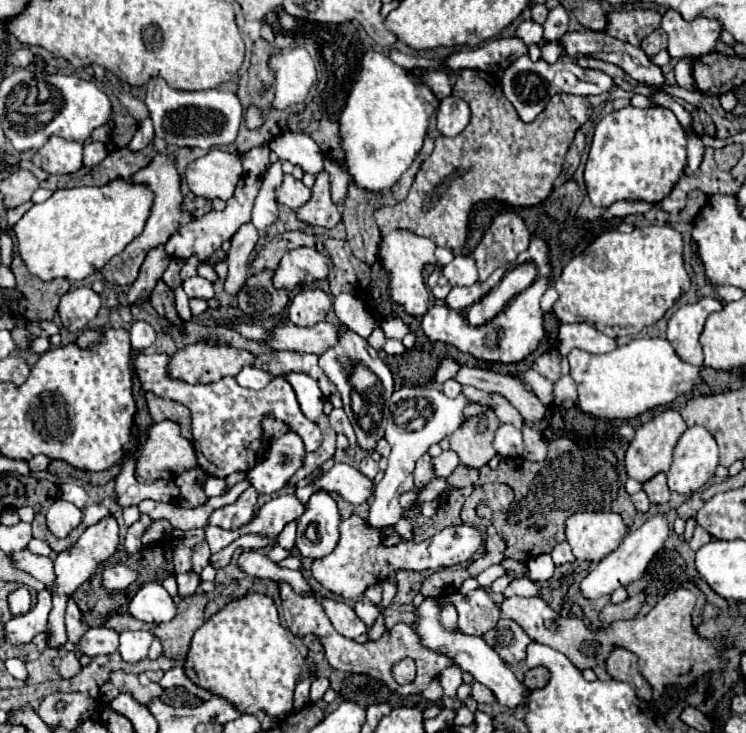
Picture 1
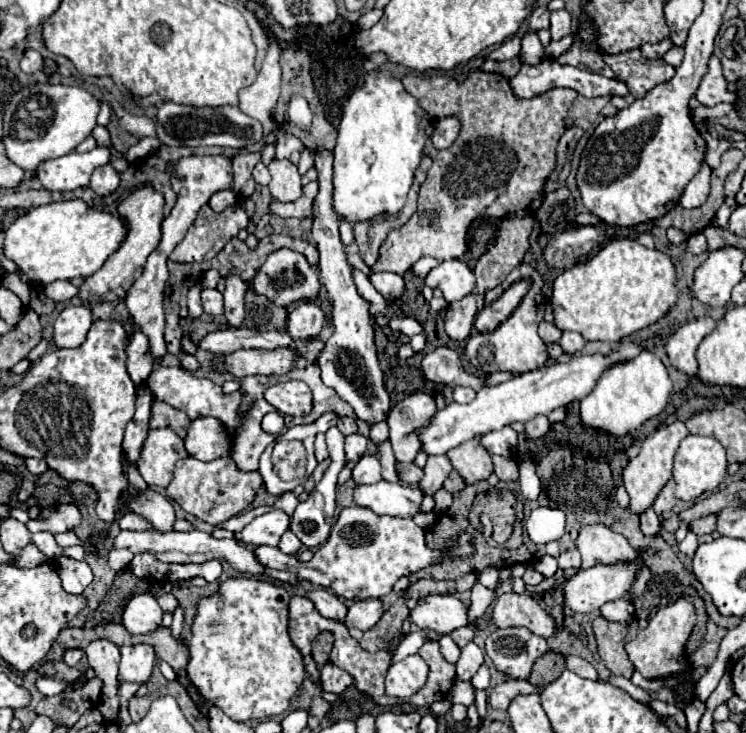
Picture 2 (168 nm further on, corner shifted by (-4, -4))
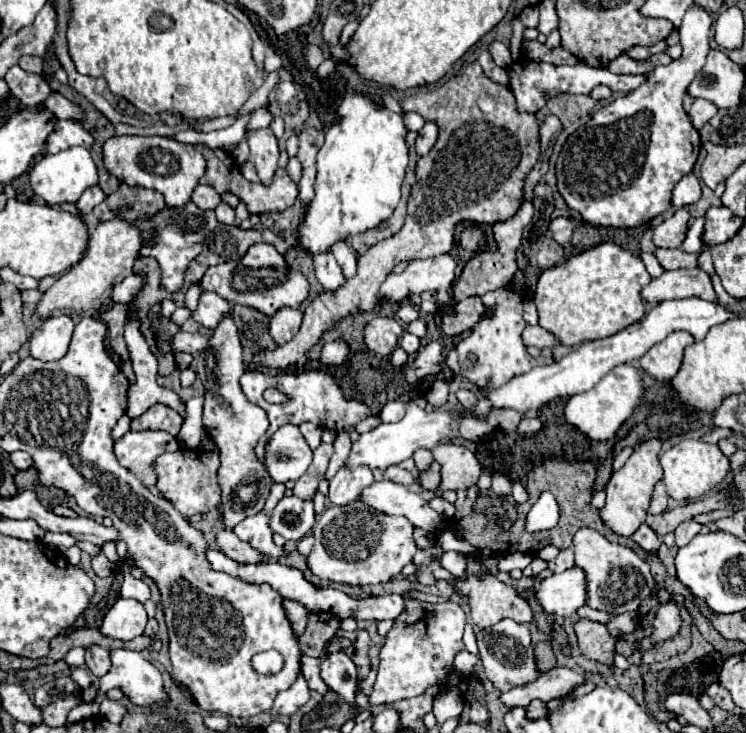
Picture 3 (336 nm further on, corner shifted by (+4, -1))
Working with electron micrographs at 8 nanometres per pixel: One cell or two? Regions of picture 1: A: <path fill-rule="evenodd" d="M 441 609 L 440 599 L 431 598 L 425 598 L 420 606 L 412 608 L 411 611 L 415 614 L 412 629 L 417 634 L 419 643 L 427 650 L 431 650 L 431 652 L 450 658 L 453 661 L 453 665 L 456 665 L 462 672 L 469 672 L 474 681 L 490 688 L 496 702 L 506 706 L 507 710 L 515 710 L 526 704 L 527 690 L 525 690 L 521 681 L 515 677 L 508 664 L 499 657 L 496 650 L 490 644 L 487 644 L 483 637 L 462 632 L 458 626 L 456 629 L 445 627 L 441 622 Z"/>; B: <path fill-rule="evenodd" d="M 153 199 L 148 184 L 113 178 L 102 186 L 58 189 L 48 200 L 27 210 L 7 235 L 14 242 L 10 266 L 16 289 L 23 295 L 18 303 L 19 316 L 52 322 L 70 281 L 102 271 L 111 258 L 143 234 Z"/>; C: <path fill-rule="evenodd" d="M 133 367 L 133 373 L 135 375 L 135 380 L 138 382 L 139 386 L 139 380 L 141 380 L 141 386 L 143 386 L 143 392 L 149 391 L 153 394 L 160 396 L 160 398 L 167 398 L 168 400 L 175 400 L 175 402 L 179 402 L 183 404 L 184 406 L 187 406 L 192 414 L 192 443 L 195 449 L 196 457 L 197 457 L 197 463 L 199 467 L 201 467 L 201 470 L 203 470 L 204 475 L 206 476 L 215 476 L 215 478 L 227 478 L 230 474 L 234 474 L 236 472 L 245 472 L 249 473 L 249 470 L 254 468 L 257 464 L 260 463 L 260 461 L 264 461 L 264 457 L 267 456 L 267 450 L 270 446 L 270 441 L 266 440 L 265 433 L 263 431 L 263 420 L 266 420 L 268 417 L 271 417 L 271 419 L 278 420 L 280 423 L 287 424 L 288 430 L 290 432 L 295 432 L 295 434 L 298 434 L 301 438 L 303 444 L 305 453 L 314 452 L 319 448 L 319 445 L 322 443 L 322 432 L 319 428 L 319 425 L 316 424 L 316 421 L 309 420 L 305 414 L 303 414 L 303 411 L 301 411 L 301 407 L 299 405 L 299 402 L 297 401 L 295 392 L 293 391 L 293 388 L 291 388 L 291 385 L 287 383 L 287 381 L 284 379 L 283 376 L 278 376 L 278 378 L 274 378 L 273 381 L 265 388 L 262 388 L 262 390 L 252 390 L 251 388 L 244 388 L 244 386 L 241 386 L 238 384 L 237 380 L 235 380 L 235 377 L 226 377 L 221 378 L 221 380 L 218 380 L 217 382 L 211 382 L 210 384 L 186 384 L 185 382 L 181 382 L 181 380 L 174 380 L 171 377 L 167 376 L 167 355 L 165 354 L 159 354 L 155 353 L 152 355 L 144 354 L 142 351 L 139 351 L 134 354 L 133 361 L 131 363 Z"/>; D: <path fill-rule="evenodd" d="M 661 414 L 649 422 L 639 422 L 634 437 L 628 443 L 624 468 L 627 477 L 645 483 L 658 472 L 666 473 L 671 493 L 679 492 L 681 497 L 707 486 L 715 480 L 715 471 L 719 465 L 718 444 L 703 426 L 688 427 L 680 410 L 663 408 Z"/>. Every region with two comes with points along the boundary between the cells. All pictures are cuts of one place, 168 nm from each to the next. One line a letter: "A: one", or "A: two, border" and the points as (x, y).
A: one
B: two, border (13, 227), (20, 258), (32, 274), (44, 280), (65, 277), (69, 281)
C: one
D: two, border (687, 426), (674, 445), (670, 466), (666, 472)

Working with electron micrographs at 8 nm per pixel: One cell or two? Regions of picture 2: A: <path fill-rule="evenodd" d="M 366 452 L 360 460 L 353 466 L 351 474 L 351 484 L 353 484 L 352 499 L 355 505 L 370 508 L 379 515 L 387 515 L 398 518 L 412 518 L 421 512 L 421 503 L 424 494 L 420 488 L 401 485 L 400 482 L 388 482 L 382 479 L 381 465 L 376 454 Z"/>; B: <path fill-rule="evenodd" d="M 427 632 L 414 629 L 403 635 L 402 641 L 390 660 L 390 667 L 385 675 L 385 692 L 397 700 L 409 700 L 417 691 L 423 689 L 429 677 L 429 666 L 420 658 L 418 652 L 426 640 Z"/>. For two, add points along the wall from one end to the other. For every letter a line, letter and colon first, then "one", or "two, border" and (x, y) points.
A: two, border (381, 478), (374, 483), (353, 485)
B: two, border (417, 654), (410, 654), (390, 666)

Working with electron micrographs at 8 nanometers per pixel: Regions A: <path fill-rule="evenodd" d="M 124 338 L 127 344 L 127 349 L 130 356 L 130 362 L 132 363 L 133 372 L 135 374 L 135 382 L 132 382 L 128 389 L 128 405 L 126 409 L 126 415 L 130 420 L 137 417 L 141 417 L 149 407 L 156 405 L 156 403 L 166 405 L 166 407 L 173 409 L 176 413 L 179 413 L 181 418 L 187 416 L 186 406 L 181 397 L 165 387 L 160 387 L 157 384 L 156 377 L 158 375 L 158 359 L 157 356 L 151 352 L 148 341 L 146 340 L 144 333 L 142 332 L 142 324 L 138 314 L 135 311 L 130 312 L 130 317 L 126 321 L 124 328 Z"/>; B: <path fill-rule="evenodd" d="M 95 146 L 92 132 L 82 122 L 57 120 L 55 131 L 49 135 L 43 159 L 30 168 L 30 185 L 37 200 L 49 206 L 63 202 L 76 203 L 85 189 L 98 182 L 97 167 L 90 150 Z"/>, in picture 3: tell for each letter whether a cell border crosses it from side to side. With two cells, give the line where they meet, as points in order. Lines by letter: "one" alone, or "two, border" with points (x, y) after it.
A: one
B: two, border (89, 150), (84, 146), (75, 145), (55, 153), (45, 152)

